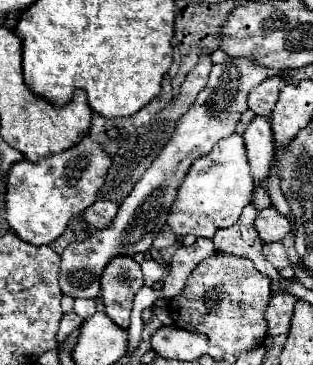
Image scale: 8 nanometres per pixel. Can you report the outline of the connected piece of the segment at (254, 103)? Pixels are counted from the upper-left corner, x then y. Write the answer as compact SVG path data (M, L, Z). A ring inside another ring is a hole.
M278 75L268 77L266 81L262 81L262 85L254 87L250 91L248 97L248 107L262 117L270 117L270 113L274 111L274 105L278 101L278 93L280 93L280 83L282 79Z

